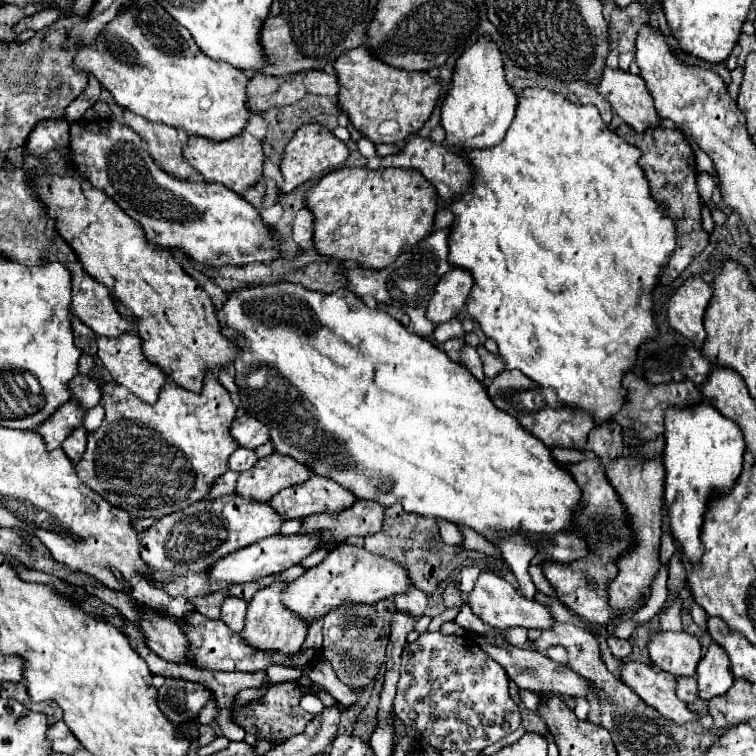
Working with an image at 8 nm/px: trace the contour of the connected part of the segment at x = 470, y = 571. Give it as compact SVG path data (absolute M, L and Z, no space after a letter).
M466 565L466 567L462 567L462 571L460 571L458 577L456 577L460 591L462 591L462 593L472 591L474 581L478 579L478 575L480 575L480 567L478 567L478 565Z

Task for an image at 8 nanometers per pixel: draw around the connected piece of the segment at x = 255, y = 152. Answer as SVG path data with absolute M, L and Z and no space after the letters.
M242 131L240 135L236 135L236 139L228 139L224 143L212 143L210 139L190 135L186 147L182 149L182 155L196 171L202 173L204 181L222 183L236 193L242 193L246 187L254 185L262 177L262 163L264 163L262 141L252 137L248 131Z

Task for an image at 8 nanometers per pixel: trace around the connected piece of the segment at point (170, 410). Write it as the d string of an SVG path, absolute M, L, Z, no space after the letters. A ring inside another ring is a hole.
M98 365L92 367L88 377L96 377L100 383L100 405L104 407L106 415L102 425L88 433L86 451L80 463L76 463L76 473L88 489L96 491L108 503L128 511L132 517L160 519L174 511L186 509L190 503L202 501L208 495L214 479L228 471L228 457L238 449L236 441L230 437L230 423L236 417L236 405L212 371L204 373L204 387L200 393L188 391L174 381L168 381L160 389L158 401L152 405L132 395L126 387L106 381Z

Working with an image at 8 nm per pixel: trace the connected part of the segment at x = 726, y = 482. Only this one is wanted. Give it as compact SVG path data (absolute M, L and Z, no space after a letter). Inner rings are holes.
M706 401L700 407L688 407L688 411L672 411L664 415L664 467L666 467L666 511L670 517L672 537L682 545L682 553L688 563L698 563L702 557L702 541L700 527L704 517L704 507L708 507L708 499L712 493L728 491L740 471L742 471L742 455L746 449L744 435L740 427L728 417L720 415Z

